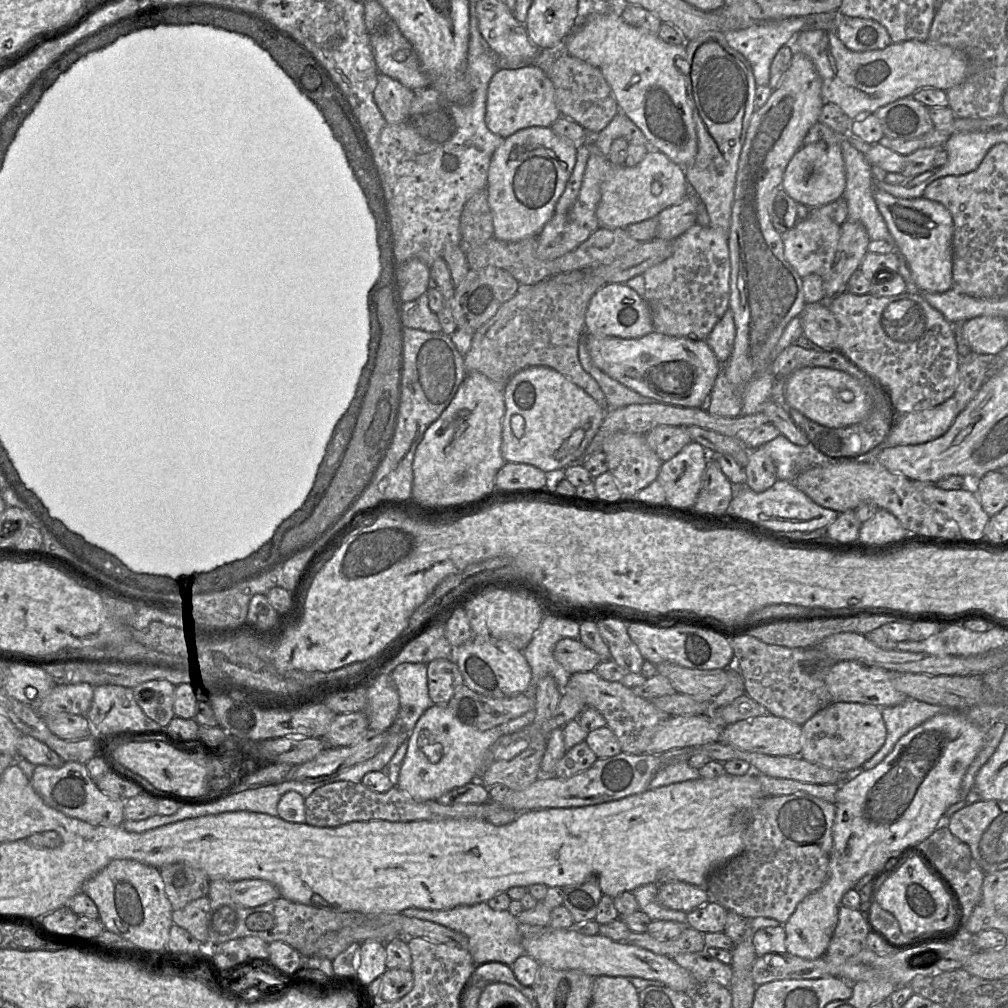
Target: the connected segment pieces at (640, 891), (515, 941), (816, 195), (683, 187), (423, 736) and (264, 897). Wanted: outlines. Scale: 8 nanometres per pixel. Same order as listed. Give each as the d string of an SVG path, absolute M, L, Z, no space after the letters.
M650 883L637 887L632 891L632 894L639 904L639 909L646 913L652 921L664 920L687 923L686 912L667 909L658 903L658 884Z
M486 902L457 906L449 910L407 908L401 913L408 917L431 921L466 935L469 941L469 953L475 965L488 962L512 965L516 959L525 954L522 946L523 936L518 931L518 919L508 910L493 910Z
M820 141L802 146L789 161L781 187L793 200L810 209L819 208L842 197L846 177L840 144Z
M650 149L636 166L611 166L601 186L596 217L600 227L625 228L656 217L664 209L681 202L689 192L684 168L673 163L660 151Z
M447 705L428 708L409 734L408 749L396 786L416 801L437 800L447 791L478 780L484 773L484 755L501 736L497 727L478 730L462 723Z
M243 879L231 887L234 902L244 907L257 907L281 897L274 884L263 879Z

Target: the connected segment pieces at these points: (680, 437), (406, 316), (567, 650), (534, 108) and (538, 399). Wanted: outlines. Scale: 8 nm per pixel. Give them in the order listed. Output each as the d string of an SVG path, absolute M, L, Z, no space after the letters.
M661 425L645 434L647 443L666 462L685 447L691 438L686 427Z
M427 292L413 301L404 303L403 325L425 332L441 332L442 328L437 314L429 307Z
M564 638L554 647L553 656L570 674L594 671L602 661L600 656L579 639Z
M538 65L500 68L491 78L487 88L485 124L492 133L504 139L524 128L550 127L559 117L553 84Z
M545 366L527 367L514 374L504 386L504 403L502 457L506 462L529 464L544 472L580 462L606 412L582 388Z

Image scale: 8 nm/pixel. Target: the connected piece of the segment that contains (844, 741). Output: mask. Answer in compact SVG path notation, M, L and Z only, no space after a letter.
M832 702L802 726L800 756L805 760L840 772L855 772L883 746L887 730L882 709L875 705Z

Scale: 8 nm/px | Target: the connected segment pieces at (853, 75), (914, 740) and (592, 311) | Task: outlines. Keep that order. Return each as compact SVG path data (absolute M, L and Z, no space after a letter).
M805 29L790 43L794 51L808 56L822 81L825 103L837 105L851 120L875 113L896 100L911 97L924 88L944 91L960 84L966 77L968 58L958 49L930 41L908 40L891 43L881 50L855 52L848 49L834 31Z
M962 712L938 714L902 736L895 744L893 750L877 766L870 770L863 770L855 777L850 777L839 785L834 803L836 806L836 815L833 824L833 848L829 861L828 878L819 889L806 896L796 906L795 911L792 913L788 921L783 924L786 932L786 953L807 960L815 960L822 957L829 946L837 926L838 914L842 905L841 900L843 895L850 889L853 889L857 881L862 877L870 875L870 878L874 878L875 874L886 865L890 858L894 857L908 846L919 845L922 841L928 838L939 825L942 824L942 818L944 817L946 810L960 800L960 789L963 777L984 744L985 730L986 727L980 727L971 722Z
M625 283L605 284L593 294L588 303L585 312L585 334L632 339L645 336L653 330L647 302Z

